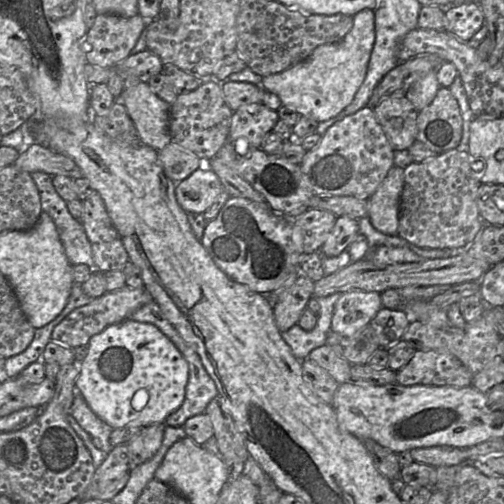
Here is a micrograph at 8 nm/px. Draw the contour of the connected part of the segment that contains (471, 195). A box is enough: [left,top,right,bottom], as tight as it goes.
[398,148,484,249]

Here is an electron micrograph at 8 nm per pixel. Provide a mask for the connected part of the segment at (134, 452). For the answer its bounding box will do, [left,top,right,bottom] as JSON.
[128,424,165,469]

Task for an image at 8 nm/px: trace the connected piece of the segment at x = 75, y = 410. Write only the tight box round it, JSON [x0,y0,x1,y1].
[68,388,113,469]

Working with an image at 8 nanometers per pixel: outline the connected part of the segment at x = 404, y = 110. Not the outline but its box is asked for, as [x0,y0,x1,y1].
[372,94,418,151]

